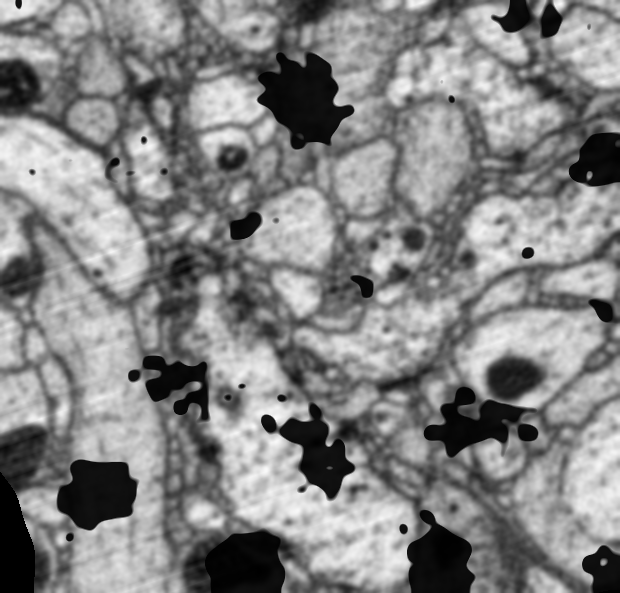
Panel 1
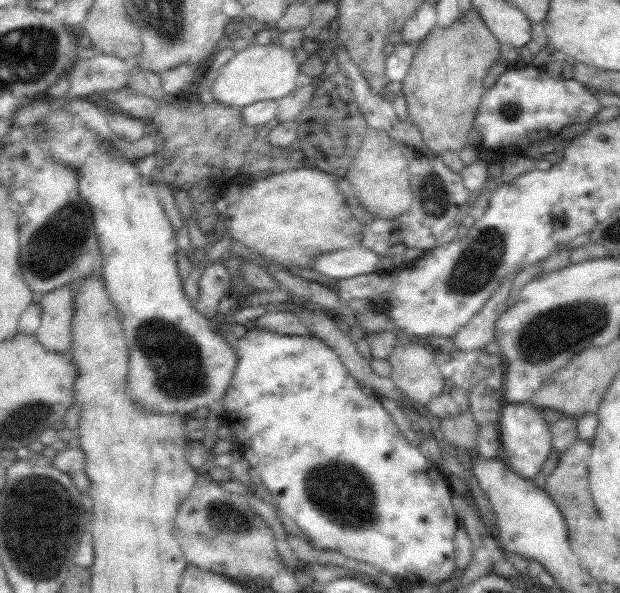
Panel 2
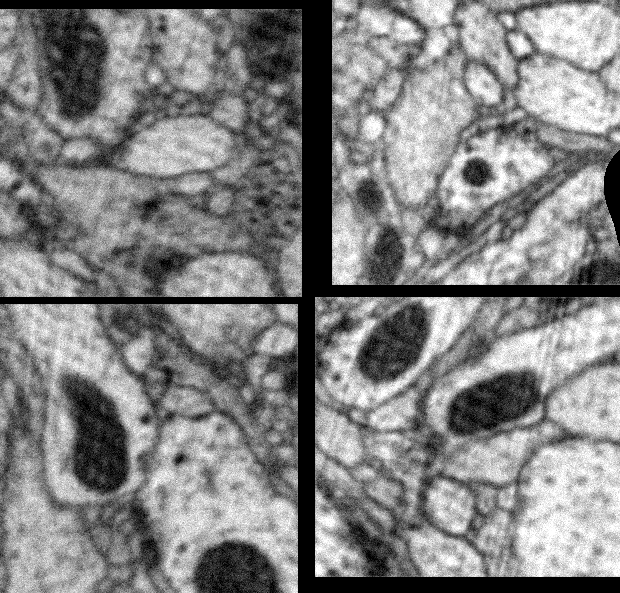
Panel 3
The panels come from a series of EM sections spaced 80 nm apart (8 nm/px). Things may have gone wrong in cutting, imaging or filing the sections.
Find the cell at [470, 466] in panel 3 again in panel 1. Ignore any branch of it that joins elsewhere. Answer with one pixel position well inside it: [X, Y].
[578, 400]

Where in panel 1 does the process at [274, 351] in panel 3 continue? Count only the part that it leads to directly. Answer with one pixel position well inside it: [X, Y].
[301, 290]

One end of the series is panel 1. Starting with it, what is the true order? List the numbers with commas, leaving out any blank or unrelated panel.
1, 2, 3

